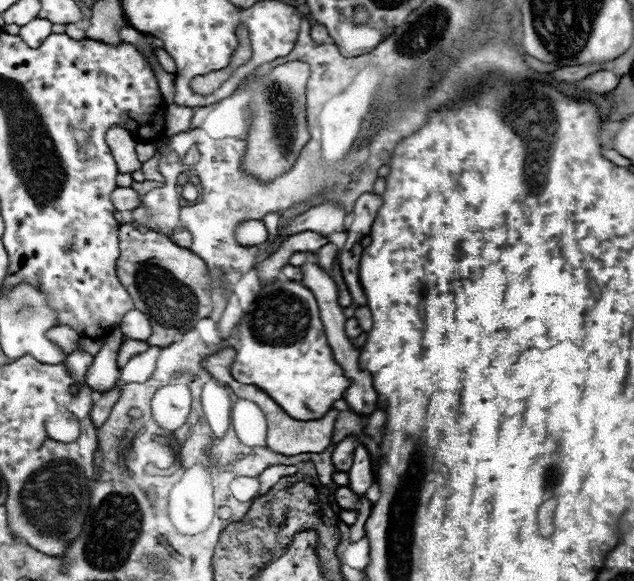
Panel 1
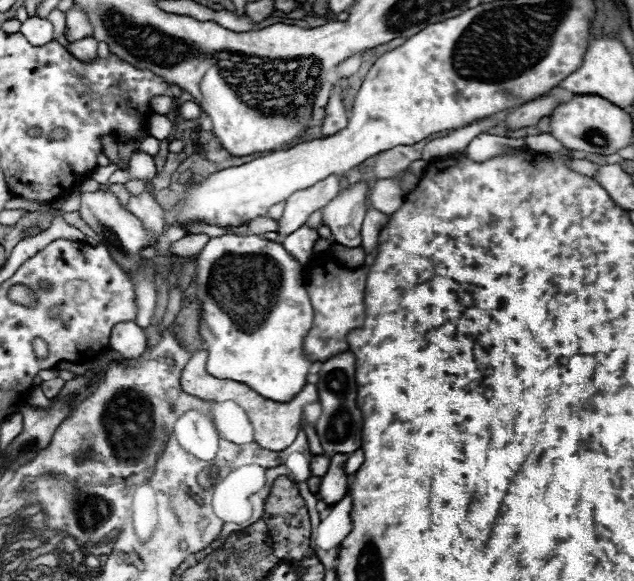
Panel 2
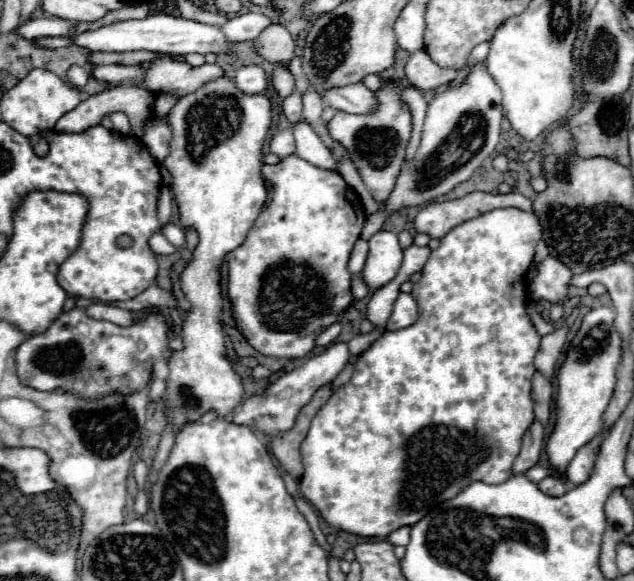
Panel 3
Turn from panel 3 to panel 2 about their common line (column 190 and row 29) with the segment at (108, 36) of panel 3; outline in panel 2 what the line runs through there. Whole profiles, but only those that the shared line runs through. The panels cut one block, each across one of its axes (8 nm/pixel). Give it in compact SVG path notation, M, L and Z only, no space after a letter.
M30 16L26 22L22 22L20 32L26 36L26 40L32 46L44 46L52 40L52 24L46 18L38 18L38 16Z

